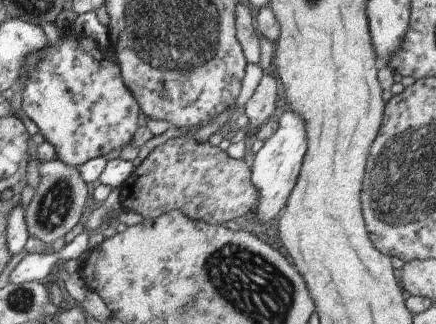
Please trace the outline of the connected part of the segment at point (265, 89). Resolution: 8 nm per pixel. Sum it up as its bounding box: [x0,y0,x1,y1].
[244,74,277,131]

